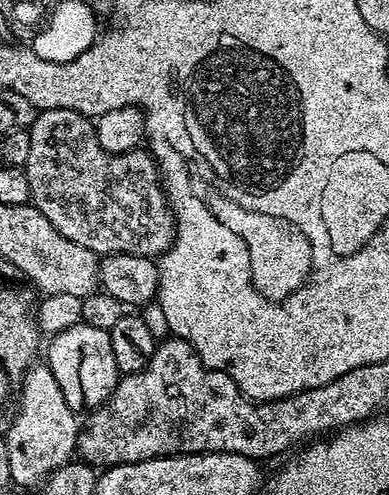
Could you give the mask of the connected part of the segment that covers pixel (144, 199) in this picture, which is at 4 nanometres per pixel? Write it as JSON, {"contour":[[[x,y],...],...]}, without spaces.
{"contour":[[[41,109],[37,112],[30,135],[30,156],[23,165],[30,179],[31,204],[35,205],[66,239],[94,251],[98,255],[129,253],[155,258],[172,246],[174,214],[162,192],[158,162],[151,152],[137,147],[131,152],[112,156],[96,138],[96,126],[84,114],[73,109]]]}

